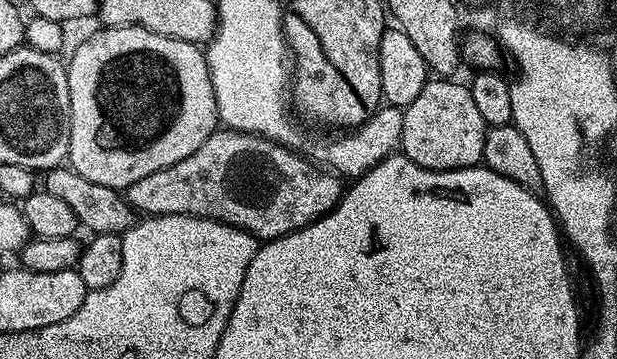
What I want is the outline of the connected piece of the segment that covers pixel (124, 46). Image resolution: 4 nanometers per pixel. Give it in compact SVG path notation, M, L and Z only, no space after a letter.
M107 26L99 28L92 37L85 40L74 54L69 55L66 66L66 79L68 80L68 92L70 93L70 153L68 165L84 180L92 180L92 184L104 184L104 188L112 188L119 192L126 187L136 184L143 176L149 176L151 172L160 172L160 168L168 168L172 164L180 164L184 156L192 156L208 136L219 129L218 109L216 108L216 92L212 88L212 76L206 63L206 55L201 45L185 42L184 40L172 40L168 36L156 36L156 32L148 32L148 28L139 26L125 26L124 28L112 28Z

